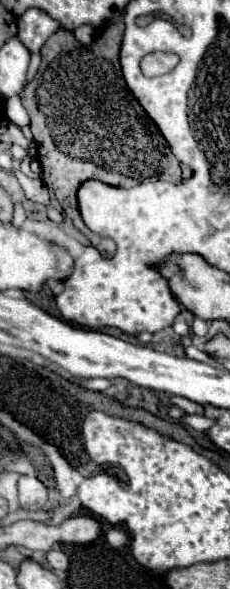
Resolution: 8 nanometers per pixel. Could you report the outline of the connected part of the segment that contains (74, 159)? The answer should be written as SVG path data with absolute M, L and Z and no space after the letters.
M113 20L103 24L101 32L97 32L95 40L85 46L81 44L71 30L57 30L43 44L43 60L35 74L35 78L23 88L21 102L31 116L31 132L37 140L37 160L43 168L43 182L51 188L63 206L63 212L69 220L73 220L75 228L81 230L93 246L105 256L111 258L115 254L115 242L111 238L99 236L91 232L85 224L81 224L79 206L77 206L77 190L87 180L99 180L119 188L133 188L145 180L167 180L173 184L181 182L181 166L175 154L171 152L167 140L155 126L155 122L145 114L137 98L129 92L119 64L119 48L123 38L123 22Z

